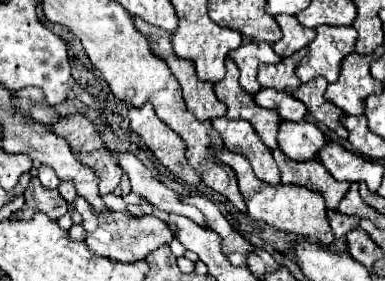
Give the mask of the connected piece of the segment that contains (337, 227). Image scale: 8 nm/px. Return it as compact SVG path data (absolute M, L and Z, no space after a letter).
M328 210L328 220L330 220L332 232L338 240L346 240L346 234L356 230L358 222L360 222L358 216L348 216L348 214L342 214L338 210Z

